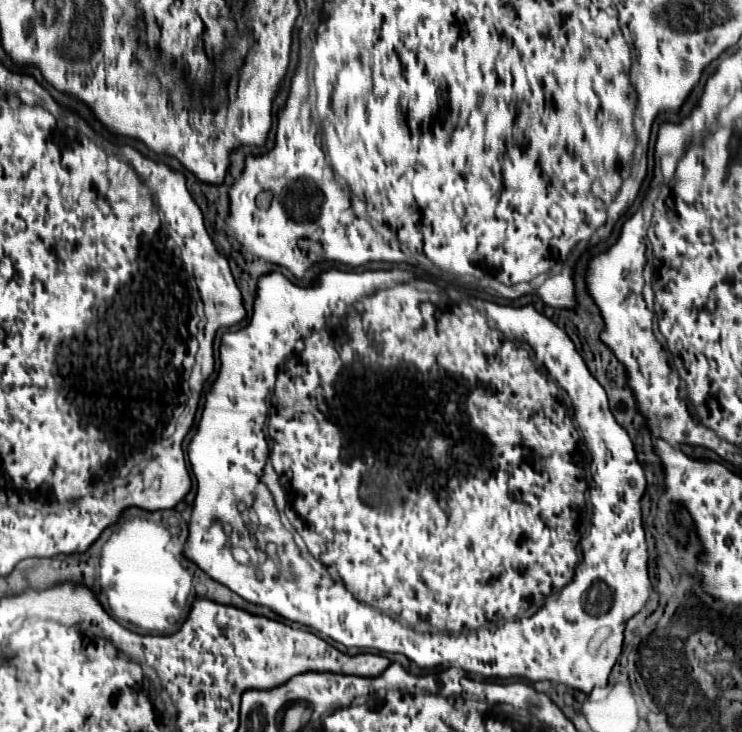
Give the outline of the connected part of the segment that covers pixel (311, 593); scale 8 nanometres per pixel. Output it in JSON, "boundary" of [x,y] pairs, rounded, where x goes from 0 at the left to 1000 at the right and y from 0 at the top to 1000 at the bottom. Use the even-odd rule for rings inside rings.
{"boundary":[[[445,366],[437,370],[418,392],[406,392],[389,385],[379,372],[365,372],[365,374],[357,374],[357,377],[352,377],[352,380],[346,383],[346,402],[344,402],[341,432],[338,432],[336,445],[327,448],[327,451],[322,451],[322,454],[306,454],[306,456],[301,456],[298,481],[295,481],[298,503],[295,503],[292,519],[287,522],[284,533],[282,533],[279,541],[276,541],[274,566],[271,566],[265,590],[263,590],[257,607],[255,607],[255,615],[252,615],[255,631],[257,631],[257,642],[260,642],[263,653],[265,653],[265,678],[263,678],[263,686],[260,686],[260,702],[257,702],[257,710],[255,710],[255,735],[252,735],[252,743],[249,743],[249,749],[247,749],[247,760],[249,760],[252,765],[257,765],[263,773],[268,773],[268,776],[271,776],[276,784],[282,784],[287,792],[292,792],[295,798],[306,801],[306,803],[309,803],[311,809],[317,809],[319,814],[330,817],[333,822],[338,822],[338,825],[352,825],[352,828],[363,831],[365,836],[371,836],[373,842],[379,842],[379,844],[384,844],[384,847],[389,847],[389,850],[408,852],[408,855],[419,855],[419,858],[425,858],[427,863],[433,863],[435,869],[441,869],[441,872],[446,872],[446,874],[451,874],[451,877],[457,877],[457,880],[462,880],[462,883],[468,883],[468,885],[497,885],[497,888],[505,885],[505,888],[511,888],[511,891],[546,893],[546,896],[549,896],[554,904],[559,904],[565,913],[586,913],[586,910],[594,910],[594,907],[608,907],[608,910],[619,910],[619,913],[627,915],[627,918],[648,921],[648,923],[654,923],[654,926],[702,923],[702,926],[710,926],[710,929],[716,929],[716,932],[740,929],[740,932],[761,934],[761,937],[767,937],[767,940],[775,940],[775,943],[783,943],[783,945],[794,948],[794,945],[799,943],[799,937],[805,937],[805,934],[818,934],[821,918],[823,918],[823,913],[829,910],[829,904],[832,904],[832,899],[834,899],[834,893],[837,893],[842,852],[845,852],[845,847],[853,844],[861,833],[867,833],[867,828],[875,822],[877,806],[880,806],[880,803],[877,803],[877,792],[875,792],[875,779],[872,779],[875,754],[872,754],[869,724],[867,724],[867,713],[864,713],[864,691],[861,691],[864,678],[869,675],[869,664],[872,664],[872,661],[869,661],[867,637],[861,634],[861,628],[858,628],[858,623],[856,623],[853,604],[850,604],[850,598],[845,596],[845,590],[829,577],[829,571],[826,571],[826,566],[823,566],[823,560],[821,560],[821,549],[818,549],[818,538],[815,538],[813,527],[807,527],[807,522],[805,522],[805,519],[799,516],[799,511],[791,505],[791,500],[788,500],[786,489],[780,486],[780,481],[775,478],[775,470],[770,467],[770,462],[767,462],[767,459],[761,456],[761,451],[756,451],[748,440],[743,440],[740,434],[735,434],[730,428],[724,426],[720,417],[712,415],[704,421],[695,421],[654,411],[651,413],[651,426],[648,426],[643,418],[635,415],[635,410],[632,410],[632,404],[629,404],[627,399],[619,399],[619,396],[611,396],[611,393],[594,393],[594,391],[584,391],[584,393],[575,393],[575,396],[565,396],[565,393],[549,388],[549,385],[557,385],[558,380],[558,373],[539,366],[527,369],[492,369],[487,373]],[[656,434],[664,437],[664,440],[670,443],[670,448],[673,448],[675,454],[681,454],[681,456],[673,456],[673,451],[667,451],[667,445],[662,445],[662,443],[656,440]],[[753,525],[764,533],[764,538],[767,538],[767,544],[770,544],[770,549],[772,549],[772,555],[775,555],[775,577],[778,577],[778,582],[780,582],[780,587],[783,587],[783,593],[786,593],[791,609],[786,609],[786,598],[780,598],[780,587],[775,587],[775,577],[770,577],[770,549],[767,549],[767,544],[759,538],[759,530],[756,530]],[[363,533],[365,533],[365,538],[363,538],[360,549],[363,549],[365,560],[363,560],[363,571],[360,571],[357,541],[360,541]],[[419,560],[422,560],[422,566],[427,568],[427,571],[425,571],[425,579],[422,579],[422,582],[425,582],[425,585],[422,585],[422,593],[419,593]],[[357,577],[360,577],[360,593],[363,593],[363,598],[365,598],[365,604],[368,604],[368,607],[365,607],[365,628],[364,626],[360,628],[363,601],[360,601],[360,596],[357,596],[357,590],[354,590]],[[791,615],[794,615],[794,620],[796,620],[799,667],[796,667],[796,648],[791,648]],[[791,669],[794,669],[794,686],[796,687],[796,724],[794,724],[794,727],[786,732],[786,738],[783,738],[780,724],[778,724],[778,708],[783,705],[783,697],[786,697],[788,689],[791,689]],[[322,686],[338,689],[338,694],[346,697],[346,702],[349,702],[349,727],[354,730],[354,735],[363,735],[363,743],[365,743],[365,746],[371,746],[373,765],[376,765],[376,770],[379,770],[379,776],[381,776],[379,781],[373,781],[376,776],[373,776],[371,765],[363,762],[363,760],[360,760],[357,768],[349,770],[346,776],[338,773],[338,770],[325,770],[325,768],[319,768],[319,765],[314,762],[311,727],[309,727],[306,721],[319,719],[319,702],[314,702],[314,699],[319,699],[319,689],[322,689]],[[395,732],[396,735],[408,735],[408,738],[411,738],[414,751],[419,754],[419,760],[422,760],[430,770],[435,770],[441,779],[446,776],[446,779],[454,781],[454,787],[457,787],[454,795],[451,795],[433,773],[430,773],[430,776],[422,776],[414,765],[406,762],[403,749],[400,749]],[[705,839],[721,839],[721,842],[713,842],[713,844],[702,844],[702,847],[689,850],[689,844],[699,844],[699,842],[705,842]]]}

